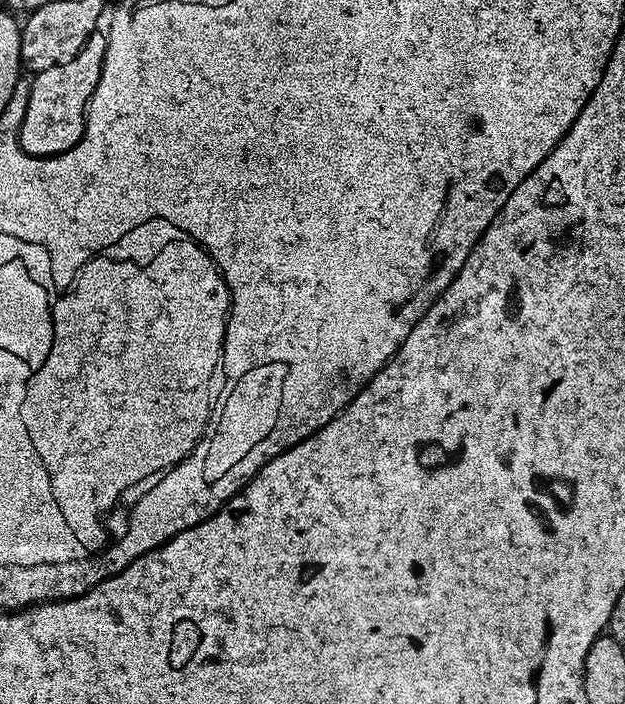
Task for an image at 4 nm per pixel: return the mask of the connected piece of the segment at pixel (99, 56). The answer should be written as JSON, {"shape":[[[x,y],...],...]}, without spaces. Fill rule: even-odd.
{"shape":[[[89,28],[88,34],[80,42],[78,54],[70,62],[51,67],[50,70],[44,70],[33,77],[29,85],[27,116],[17,136],[17,144],[24,153],[34,157],[56,156],[72,149],[81,140],[84,136],[84,125],[87,124],[87,106],[101,78],[106,49],[108,49],[107,35],[101,29]]]}

